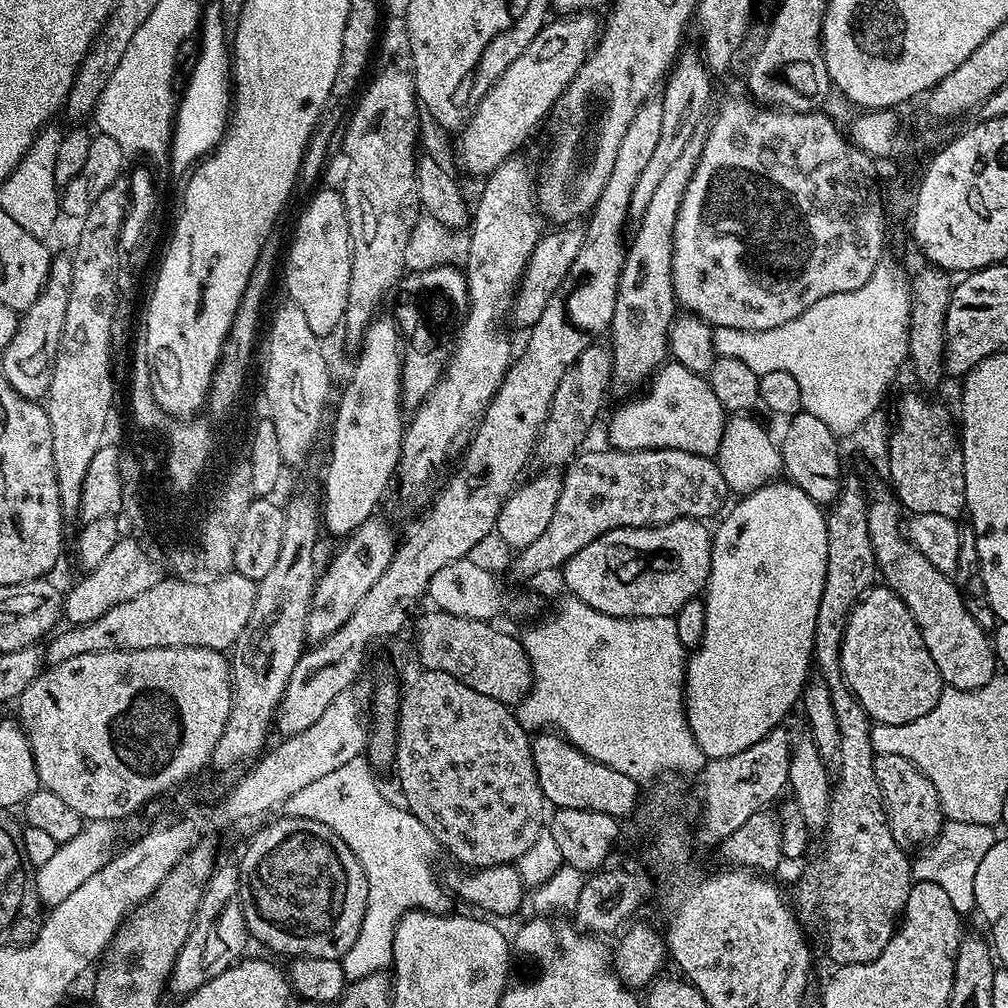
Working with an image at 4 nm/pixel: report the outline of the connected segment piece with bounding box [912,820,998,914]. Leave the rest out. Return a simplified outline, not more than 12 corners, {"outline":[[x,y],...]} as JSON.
{"outline":[[947,821],[912,860],[913,881],[935,882],[962,914],[997,829]]}

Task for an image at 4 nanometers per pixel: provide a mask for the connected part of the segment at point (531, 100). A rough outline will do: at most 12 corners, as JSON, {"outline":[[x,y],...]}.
{"outline":[[587,11],[549,19],[458,133],[493,172],[545,123],[596,47]]}

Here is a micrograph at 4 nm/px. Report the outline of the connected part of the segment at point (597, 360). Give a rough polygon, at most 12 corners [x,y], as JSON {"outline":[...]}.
{"outline":[[597,342],[562,374],[535,459],[567,465],[613,387]]}

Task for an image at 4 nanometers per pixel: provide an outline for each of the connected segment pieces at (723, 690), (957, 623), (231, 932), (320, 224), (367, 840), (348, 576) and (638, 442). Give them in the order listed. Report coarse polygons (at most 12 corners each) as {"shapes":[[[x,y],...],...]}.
{"shapes":[[[791,482],[714,528],[684,713],[708,760],[814,668],[826,512]],[[893,495],[869,501],[881,579],[910,610],[945,685],[998,670],[957,583],[909,543]],[[240,869],[213,871],[167,991],[189,996],[245,955]],[[344,197],[304,208],[288,261],[287,299],[327,338],[350,294]],[[359,756],[285,815],[329,826],[366,874],[347,981],[391,967],[408,911],[453,908],[430,830]],[[362,522],[319,573],[306,637],[330,638],[386,574],[398,536]],[[668,362],[608,424],[621,452],[715,457],[726,413],[707,379]]]}

